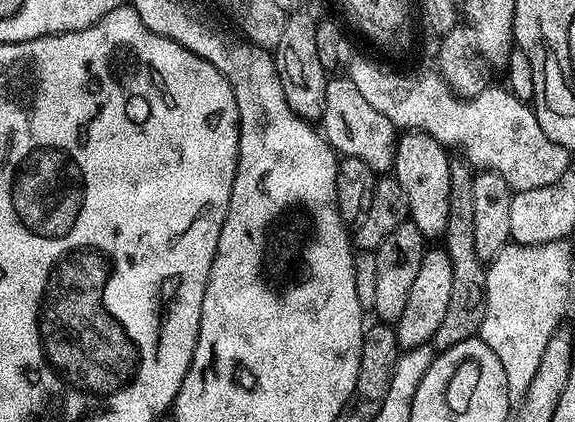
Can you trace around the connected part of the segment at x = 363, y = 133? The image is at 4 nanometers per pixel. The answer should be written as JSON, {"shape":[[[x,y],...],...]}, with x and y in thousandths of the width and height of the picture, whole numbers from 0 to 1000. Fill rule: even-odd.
{"shape":[[[572,187],[560,320],[593,372],[624,374],[650,410],[675,412],[687,400],[692,306],[678,289],[678,280],[671,280],[671,270],[657,270],[657,261],[650,261],[650,251],[630,232],[623,204],[616,204],[609,187]]]}

